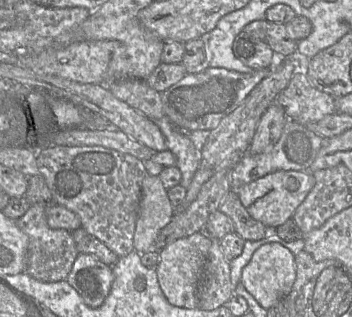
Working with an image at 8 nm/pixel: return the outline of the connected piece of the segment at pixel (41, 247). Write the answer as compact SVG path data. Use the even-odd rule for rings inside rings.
M46 204L30 205L28 211L16 221L17 226L28 236L28 248L24 272L41 282L66 280L80 254L72 233L65 229L52 229L46 218Z

